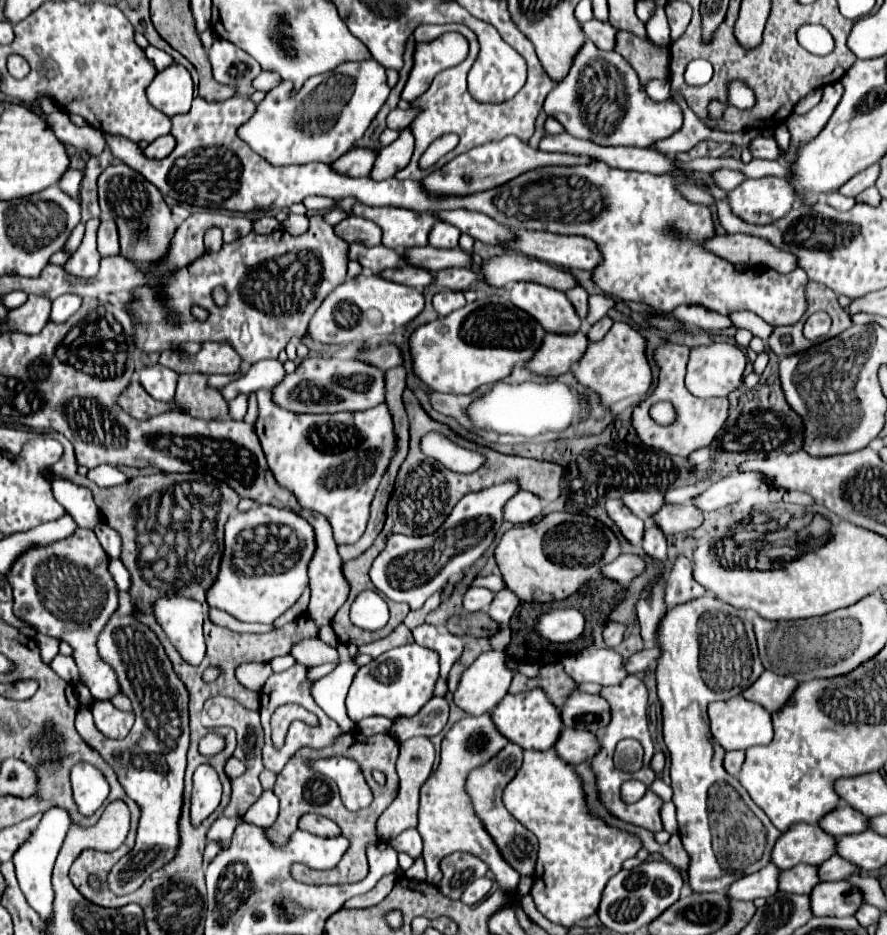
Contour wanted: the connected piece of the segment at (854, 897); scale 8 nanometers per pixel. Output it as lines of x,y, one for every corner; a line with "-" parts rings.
847,881
817,883
809,893
809,903
815,917
849,917
861,903
861,891

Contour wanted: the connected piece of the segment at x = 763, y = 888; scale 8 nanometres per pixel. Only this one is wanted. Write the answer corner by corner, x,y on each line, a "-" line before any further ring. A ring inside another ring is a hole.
769,863
761,871
733,881
727,887
727,897
729,899
741,899
741,901
753,901
757,897
769,897
769,895
777,893
777,875
779,875
779,871
773,869

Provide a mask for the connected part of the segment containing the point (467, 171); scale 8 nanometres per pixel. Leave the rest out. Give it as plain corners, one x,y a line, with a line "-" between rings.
505,137
503,141
497,143
487,143
481,147
475,147
459,157
455,157
453,161
449,161
447,165
443,165
441,169
433,171
429,177
425,177
421,181
421,185
425,187
425,191
429,191
429,195
473,195
479,191
487,191
493,187
499,187
511,179
515,179
517,175
531,171
533,167
543,167
543,165
581,165
581,163
589,163
589,157
575,157
575,155
563,155
563,153
543,153
537,149
531,149
527,143
521,143
517,137

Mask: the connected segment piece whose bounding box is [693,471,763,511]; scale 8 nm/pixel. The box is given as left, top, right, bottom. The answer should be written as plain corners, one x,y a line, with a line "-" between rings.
755,471
735,473
731,477
717,481
703,493
699,493
693,499
693,505
699,511
713,511
719,507
727,507
727,505
737,503
745,491
749,491
753,487
757,489
761,483
763,483
763,473
755,473

